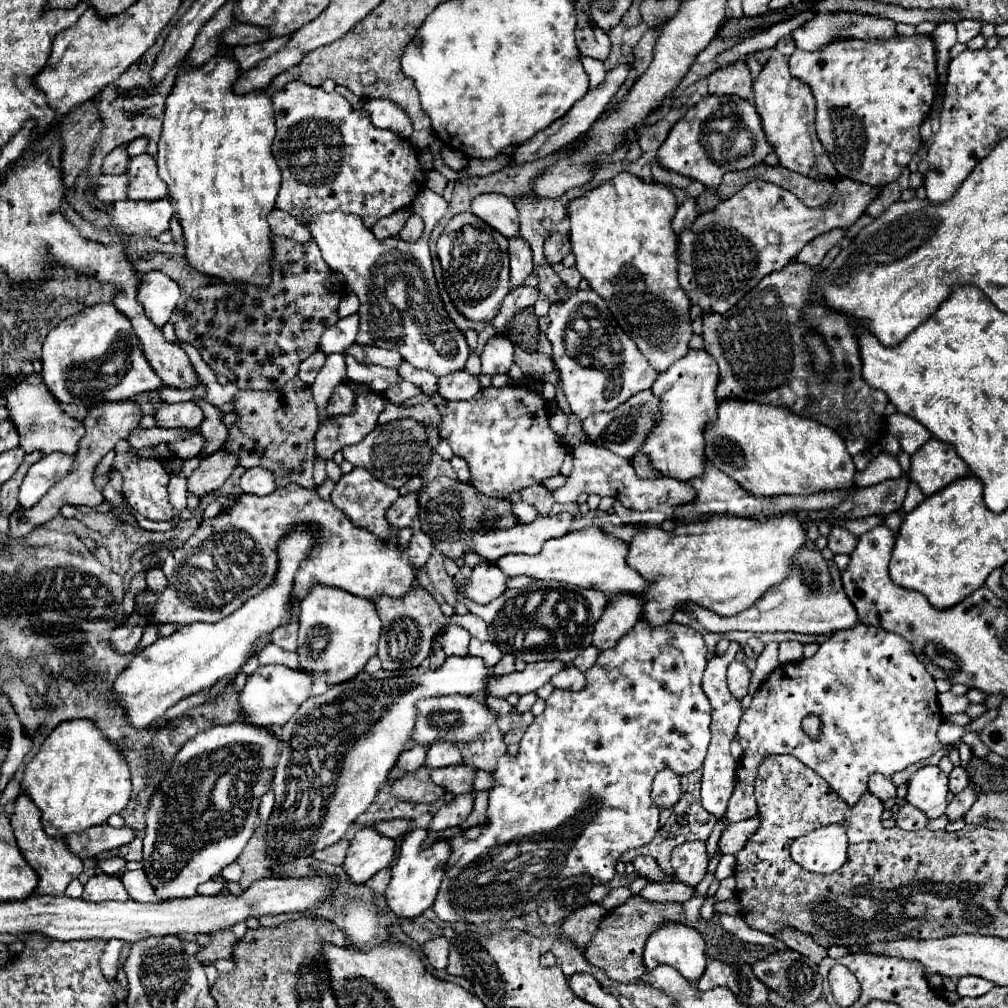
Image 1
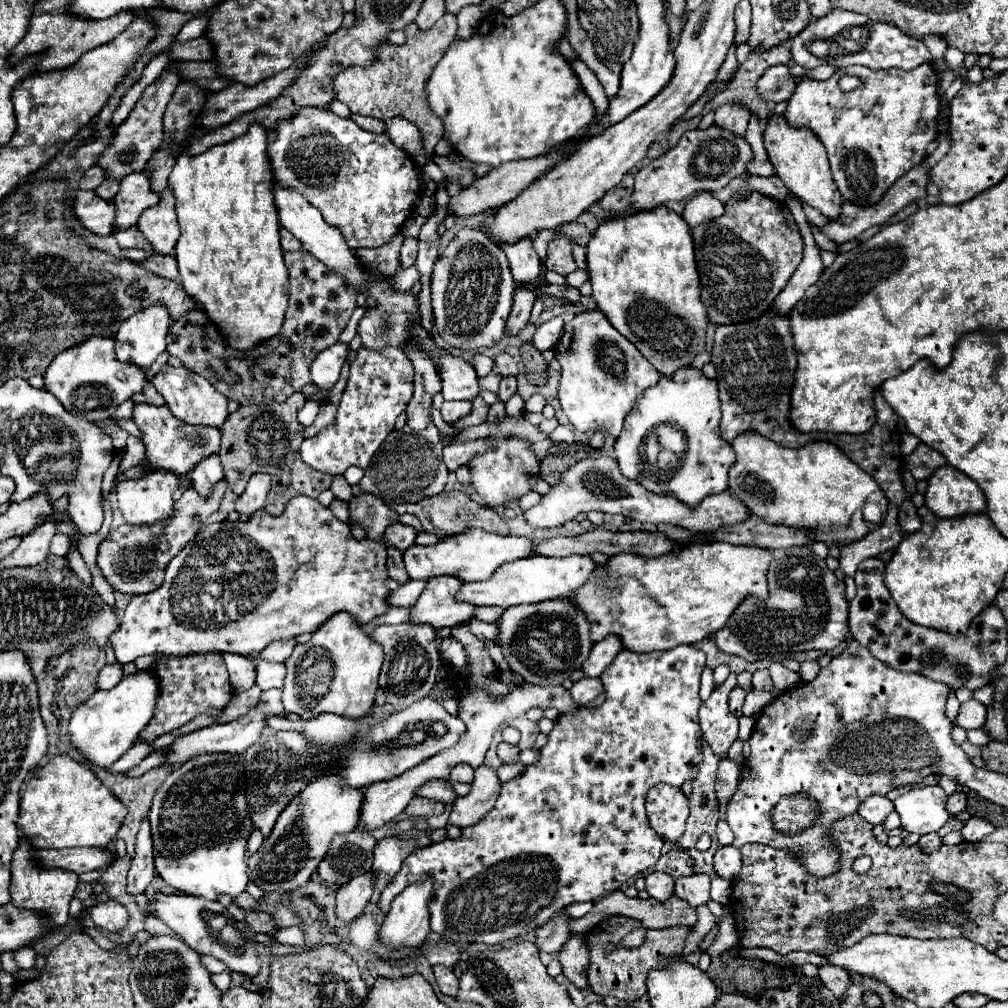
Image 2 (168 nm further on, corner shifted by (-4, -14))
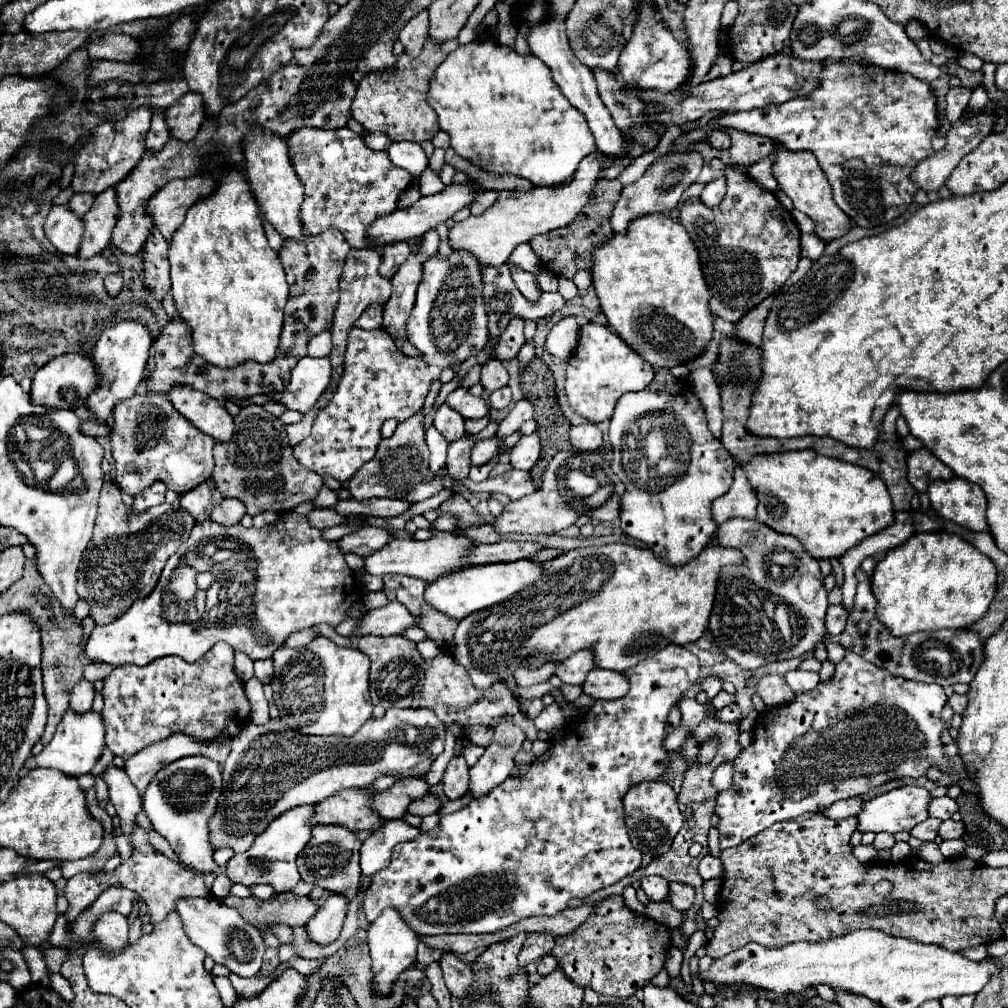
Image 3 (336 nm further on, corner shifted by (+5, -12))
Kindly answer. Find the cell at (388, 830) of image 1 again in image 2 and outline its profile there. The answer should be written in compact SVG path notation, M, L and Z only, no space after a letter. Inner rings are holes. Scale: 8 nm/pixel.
M352 830L344 836L334 836L326 856L316 872L328 884L344 884L346 880L370 872L376 840L366 830Z

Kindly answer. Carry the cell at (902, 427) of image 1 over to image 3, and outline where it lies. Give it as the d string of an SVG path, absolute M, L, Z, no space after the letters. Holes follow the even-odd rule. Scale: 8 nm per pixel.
M919 448L909 452L907 456L907 478L919 490L925 492L933 480L947 480L953 472L927 448Z

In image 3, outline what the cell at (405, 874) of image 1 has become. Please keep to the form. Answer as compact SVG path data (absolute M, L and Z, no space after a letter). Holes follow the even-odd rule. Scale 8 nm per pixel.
M393 908L383 910L383 914L369 926L367 932L369 932L367 944L371 950L371 964L373 964L373 974L375 974L375 990L379 994L389 994L391 984L397 980L397 976L415 962L419 936Z

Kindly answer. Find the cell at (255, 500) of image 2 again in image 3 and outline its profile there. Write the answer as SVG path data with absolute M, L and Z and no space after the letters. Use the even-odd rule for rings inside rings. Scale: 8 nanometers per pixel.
M223 498L213 510L211 510L211 520L225 524L225 526L233 526L237 524L243 516L245 516L245 504L237 502L235 498Z

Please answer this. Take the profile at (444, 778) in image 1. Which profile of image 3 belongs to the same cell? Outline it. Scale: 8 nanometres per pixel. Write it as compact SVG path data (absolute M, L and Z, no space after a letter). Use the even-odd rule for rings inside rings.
M411 776L401 778L389 790L375 794L373 808L385 820L395 820L395 818L401 818L405 814L409 802L423 798L425 794L429 794L429 784L423 778L411 778Z

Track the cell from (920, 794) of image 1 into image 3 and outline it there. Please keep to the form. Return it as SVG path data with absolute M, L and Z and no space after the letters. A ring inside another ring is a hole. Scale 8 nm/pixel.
M903 786L903 788L895 788L891 792L885 792L881 796L875 796L871 800L865 800L863 810L857 814L859 826L857 830L861 832L889 832L889 834L897 834L901 830L913 830L913 826L917 826L919 822L929 818L929 802L931 802L931 794L929 790L921 788L921 786Z

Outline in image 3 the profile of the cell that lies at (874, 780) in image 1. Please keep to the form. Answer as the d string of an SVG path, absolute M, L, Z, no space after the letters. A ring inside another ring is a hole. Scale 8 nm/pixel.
M847 798L847 800L841 800L841 802L835 802L833 806L825 808L823 814L833 818L833 820L841 820L841 818L847 818L847 816L855 816L857 810L861 810L861 802L863 798Z

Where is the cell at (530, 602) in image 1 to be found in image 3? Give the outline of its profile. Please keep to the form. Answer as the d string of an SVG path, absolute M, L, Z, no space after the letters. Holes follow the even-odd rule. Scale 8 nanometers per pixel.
M525 658L525 662L521 662L515 670L515 680L519 686L533 686L533 684L541 684L547 682L553 676L553 670L557 670L561 662L545 662L539 668L531 668L529 658Z

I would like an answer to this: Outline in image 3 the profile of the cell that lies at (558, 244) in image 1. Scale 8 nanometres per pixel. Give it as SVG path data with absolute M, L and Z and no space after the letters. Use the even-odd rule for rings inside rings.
M600 178L593 190L593 196L589 200L589 204L583 208L585 214L581 214L579 218L575 218L565 228L553 230L547 236L533 238L531 240L531 248L539 254L541 268L553 272L555 276L565 276L565 278L571 278L579 268L589 270L591 268L591 250L595 246L599 246L605 238L609 238L609 234L613 234L609 218L611 218L611 210L615 206L617 198L619 198L621 188L623 186L621 186L621 182L617 179Z

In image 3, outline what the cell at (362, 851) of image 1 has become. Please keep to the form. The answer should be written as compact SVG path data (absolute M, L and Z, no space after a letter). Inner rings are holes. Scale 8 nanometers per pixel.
M329 894L323 904L319 906L317 914L307 922L307 934L317 944L331 944L339 938L339 932L343 928L345 916L347 916L349 902L345 900L345 894Z

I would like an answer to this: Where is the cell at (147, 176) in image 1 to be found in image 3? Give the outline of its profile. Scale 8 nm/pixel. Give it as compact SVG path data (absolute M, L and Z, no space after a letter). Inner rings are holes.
M115 188L101 192L95 198L91 210L83 216L85 236L79 248L79 256L83 258L95 256L109 246L113 226L117 224L117 214L119 214L119 206L117 206Z

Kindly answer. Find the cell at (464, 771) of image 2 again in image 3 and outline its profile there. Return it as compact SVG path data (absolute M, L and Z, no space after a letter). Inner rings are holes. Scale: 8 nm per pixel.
M455 756L449 760L447 770L443 774L443 792L447 794L449 800L461 798L467 794L469 788L469 774L467 774L469 766L465 764L465 760L461 756Z

